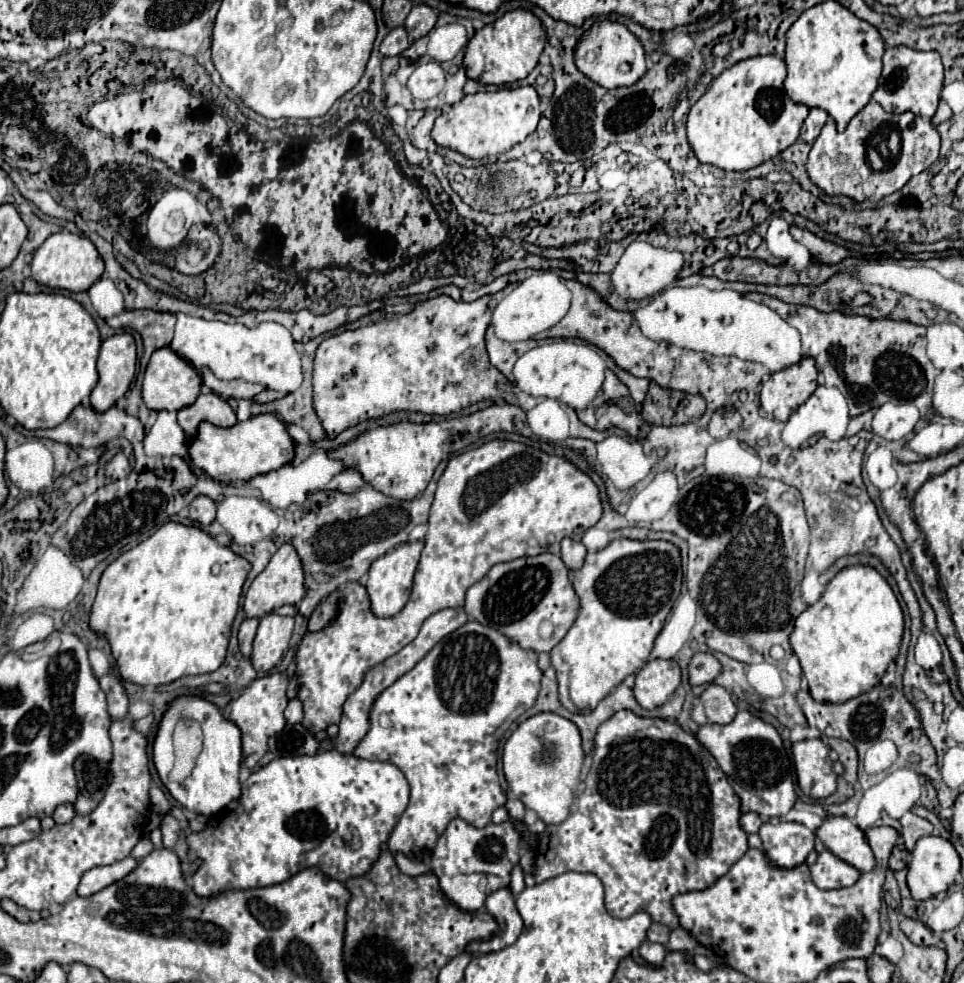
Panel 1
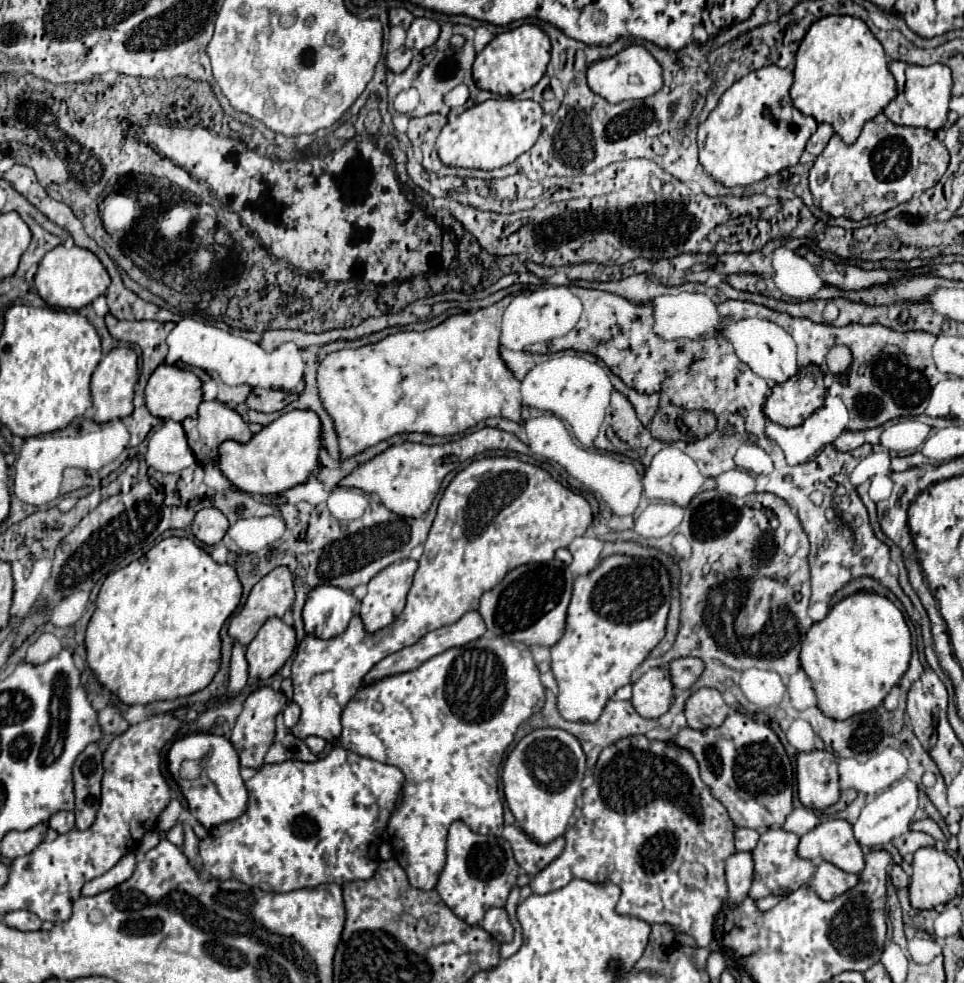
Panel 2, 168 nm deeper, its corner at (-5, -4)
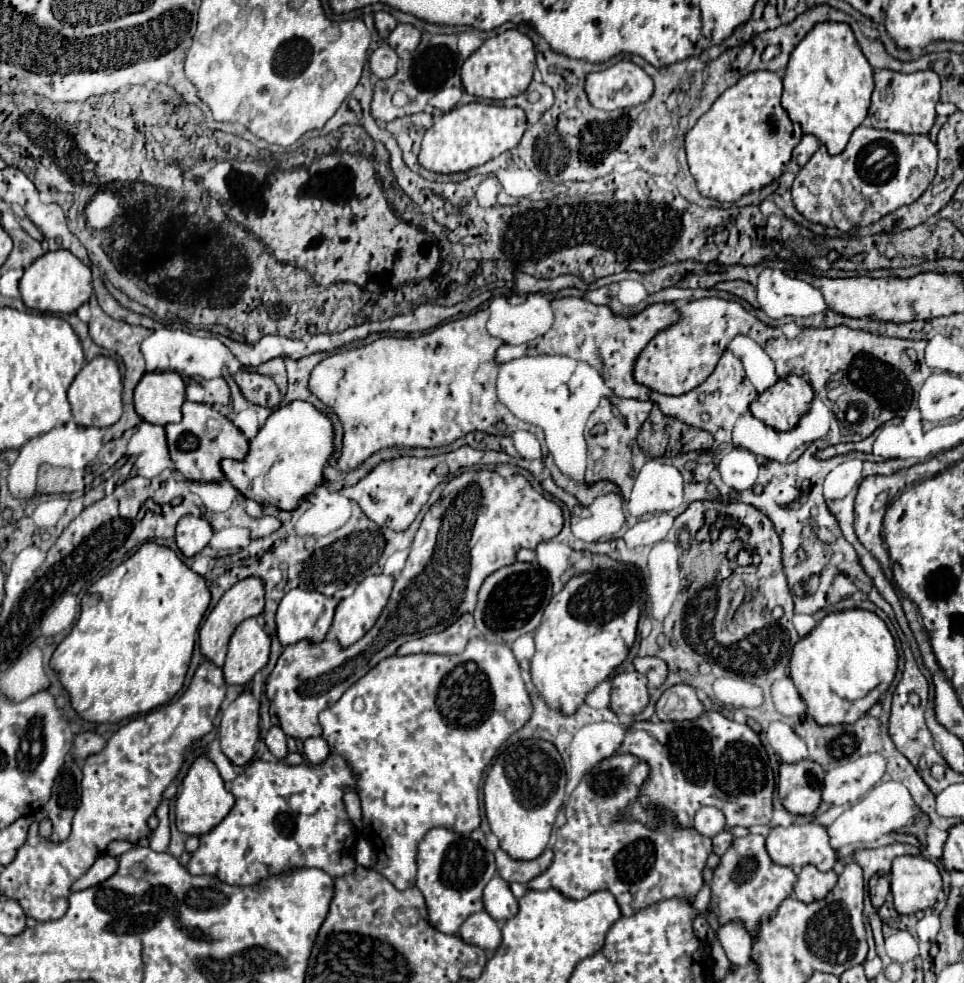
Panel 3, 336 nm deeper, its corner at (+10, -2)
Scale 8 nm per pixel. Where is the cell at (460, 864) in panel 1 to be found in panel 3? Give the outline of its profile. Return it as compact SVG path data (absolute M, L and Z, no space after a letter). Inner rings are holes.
M442 827L428 831L418 843L416 865L416 887L426 899L428 923L436 927L436 931L454 935L468 915L484 909L482 891L496 875L496 863L494 853L486 849L484 833L480 829L472 833L454 833Z

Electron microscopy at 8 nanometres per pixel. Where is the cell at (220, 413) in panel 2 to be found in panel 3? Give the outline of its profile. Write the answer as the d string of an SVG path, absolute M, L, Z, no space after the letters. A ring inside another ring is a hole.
M186 401L182 405L182 421L166 425L166 439L174 469L178 469L188 481L216 483L224 477L220 469L222 459L244 459L248 455L248 439L238 427L224 415L204 403ZM214 421L214 423L212 423ZM212 423L212 425L210 425Z

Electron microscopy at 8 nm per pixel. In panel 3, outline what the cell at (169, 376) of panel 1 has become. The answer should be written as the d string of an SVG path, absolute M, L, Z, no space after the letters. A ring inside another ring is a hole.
M174 371L146 373L134 391L136 413L144 421L162 427L180 423L180 407L184 401L184 381Z

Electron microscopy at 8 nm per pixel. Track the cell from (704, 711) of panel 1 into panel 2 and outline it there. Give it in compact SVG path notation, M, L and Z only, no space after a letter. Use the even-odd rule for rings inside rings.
M699 689L685 703L685 717L691 729L719 727L729 713L731 707L723 701L723 695L717 689Z

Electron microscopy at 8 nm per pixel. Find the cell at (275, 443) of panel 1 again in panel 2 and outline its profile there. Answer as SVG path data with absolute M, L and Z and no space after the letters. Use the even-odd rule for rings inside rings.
M289 411L265 425L247 443L223 441L219 445L217 467L243 493L275 495L299 485L319 467L317 451L321 447L321 423L313 411Z

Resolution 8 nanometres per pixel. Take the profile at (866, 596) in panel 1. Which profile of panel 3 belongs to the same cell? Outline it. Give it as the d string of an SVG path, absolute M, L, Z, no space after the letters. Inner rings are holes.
M860 609L826 615L812 633L794 645L790 659L790 677L808 707L808 715L820 725L846 725L866 715L868 709L880 701L880 695L892 685L896 669L898 651L886 623L876 613Z

